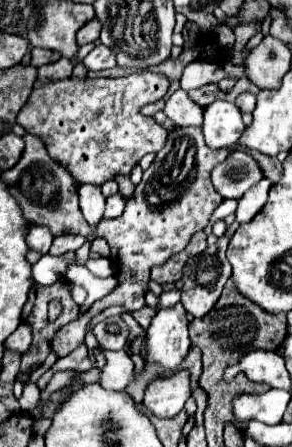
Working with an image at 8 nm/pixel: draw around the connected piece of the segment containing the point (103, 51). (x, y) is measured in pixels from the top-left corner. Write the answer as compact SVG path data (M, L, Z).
M99 43L99 45L83 59L83 63L87 65L89 71L101 71L101 69L111 69L111 67L115 67L115 65L117 65L117 59L115 59L115 53L113 53L109 47L105 47L105 45Z

